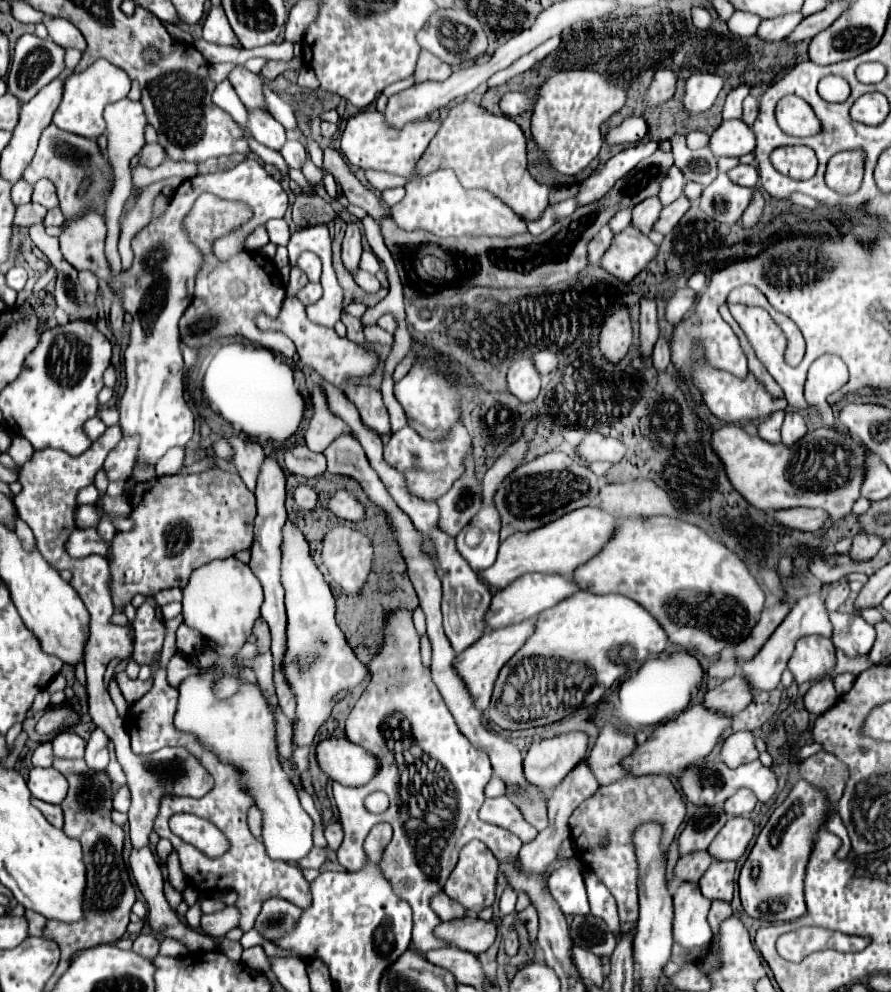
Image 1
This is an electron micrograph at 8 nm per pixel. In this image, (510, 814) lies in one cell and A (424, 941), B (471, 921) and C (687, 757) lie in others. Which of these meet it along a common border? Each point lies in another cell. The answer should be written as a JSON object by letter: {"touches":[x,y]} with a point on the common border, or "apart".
{"A":{"touches":[496,824]},"B":"apart","C":"apart"}

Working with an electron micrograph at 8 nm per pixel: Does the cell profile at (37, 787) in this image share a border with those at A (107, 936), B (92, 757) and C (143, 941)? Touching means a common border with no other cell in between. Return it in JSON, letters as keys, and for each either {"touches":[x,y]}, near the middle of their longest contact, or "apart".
{"A":{"touches":[65,780]},"B":"apart","C":"apart"}

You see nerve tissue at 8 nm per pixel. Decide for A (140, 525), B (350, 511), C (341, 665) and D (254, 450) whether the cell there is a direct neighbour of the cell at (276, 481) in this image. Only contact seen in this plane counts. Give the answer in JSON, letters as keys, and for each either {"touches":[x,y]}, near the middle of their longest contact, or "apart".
{"A":{"touches":[253,520]},"B":"apart","C":{"touches":[286,622]},"D":{"touches":[260,472]}}

